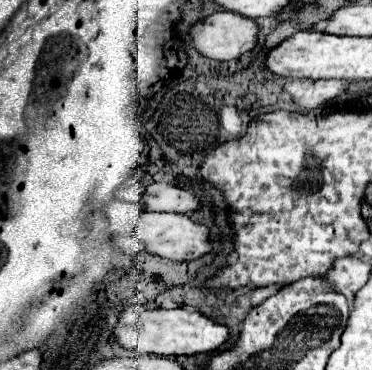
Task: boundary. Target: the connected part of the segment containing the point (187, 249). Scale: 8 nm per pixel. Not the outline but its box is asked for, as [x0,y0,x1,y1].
[134,212,214,262]

